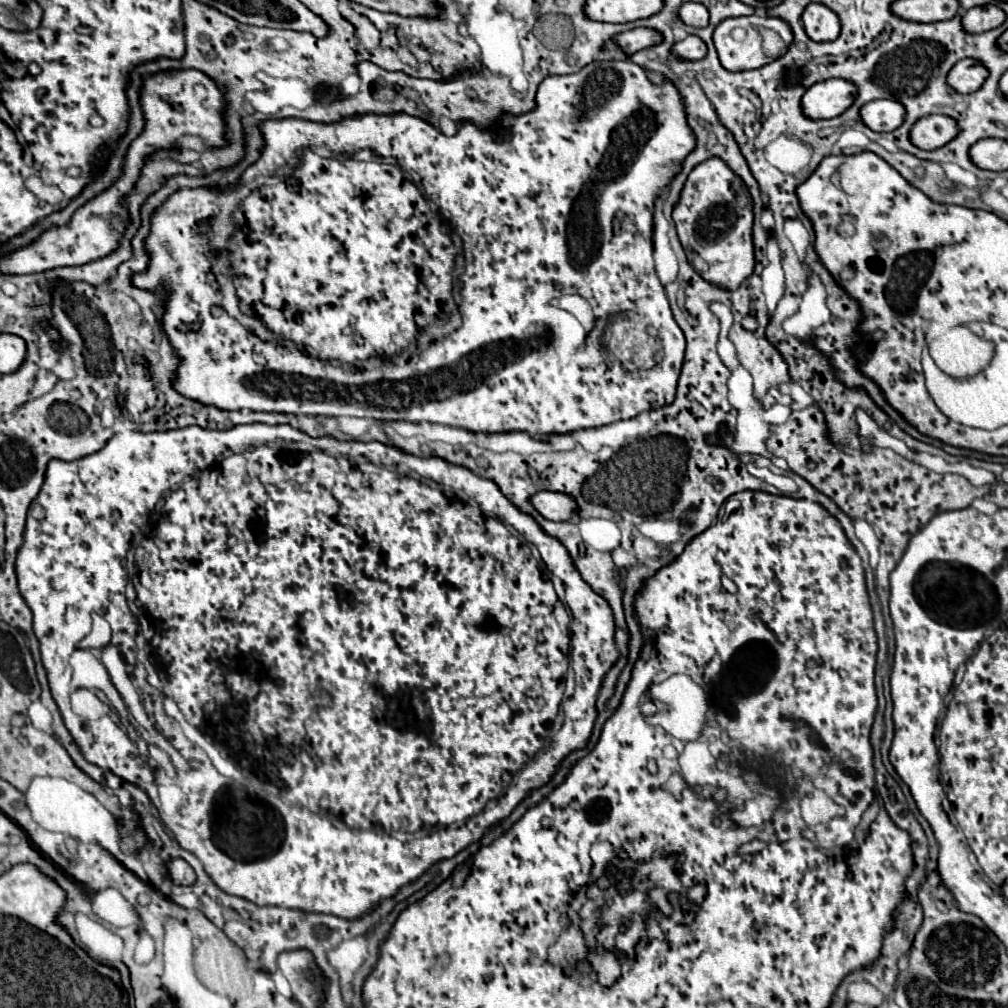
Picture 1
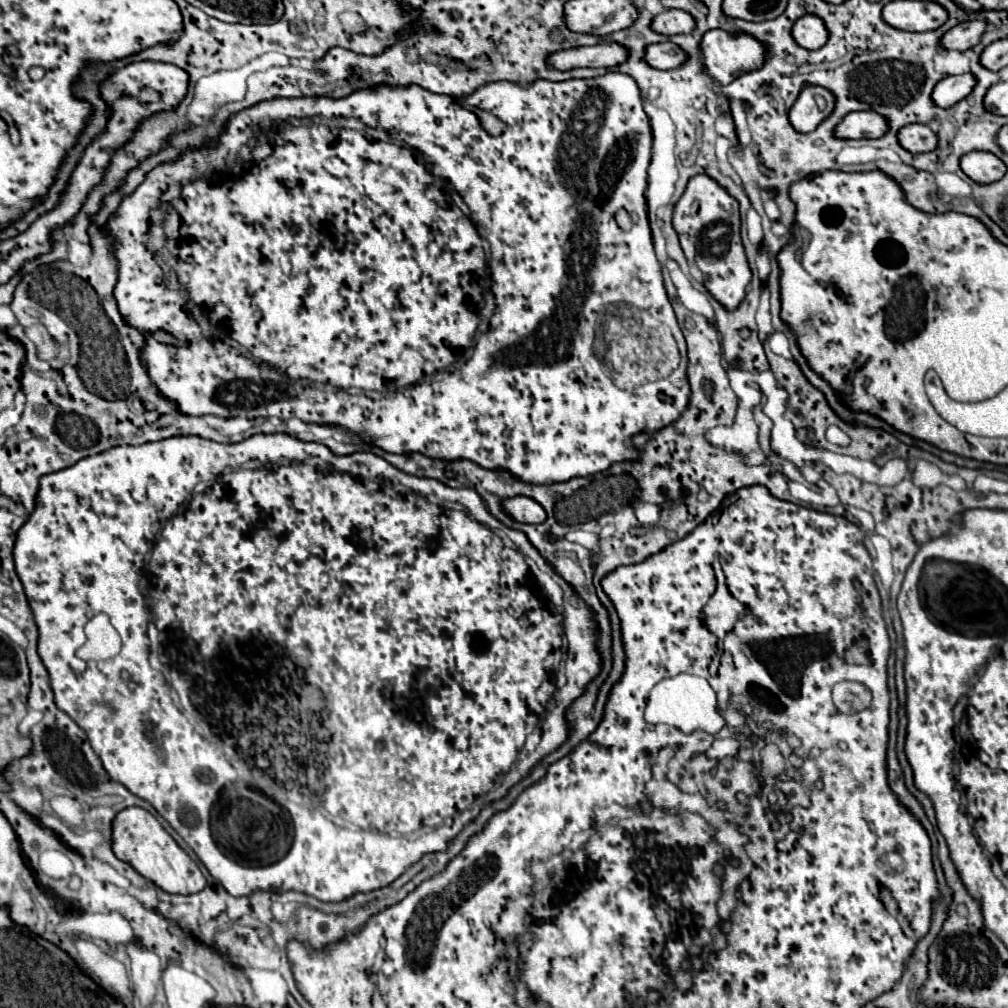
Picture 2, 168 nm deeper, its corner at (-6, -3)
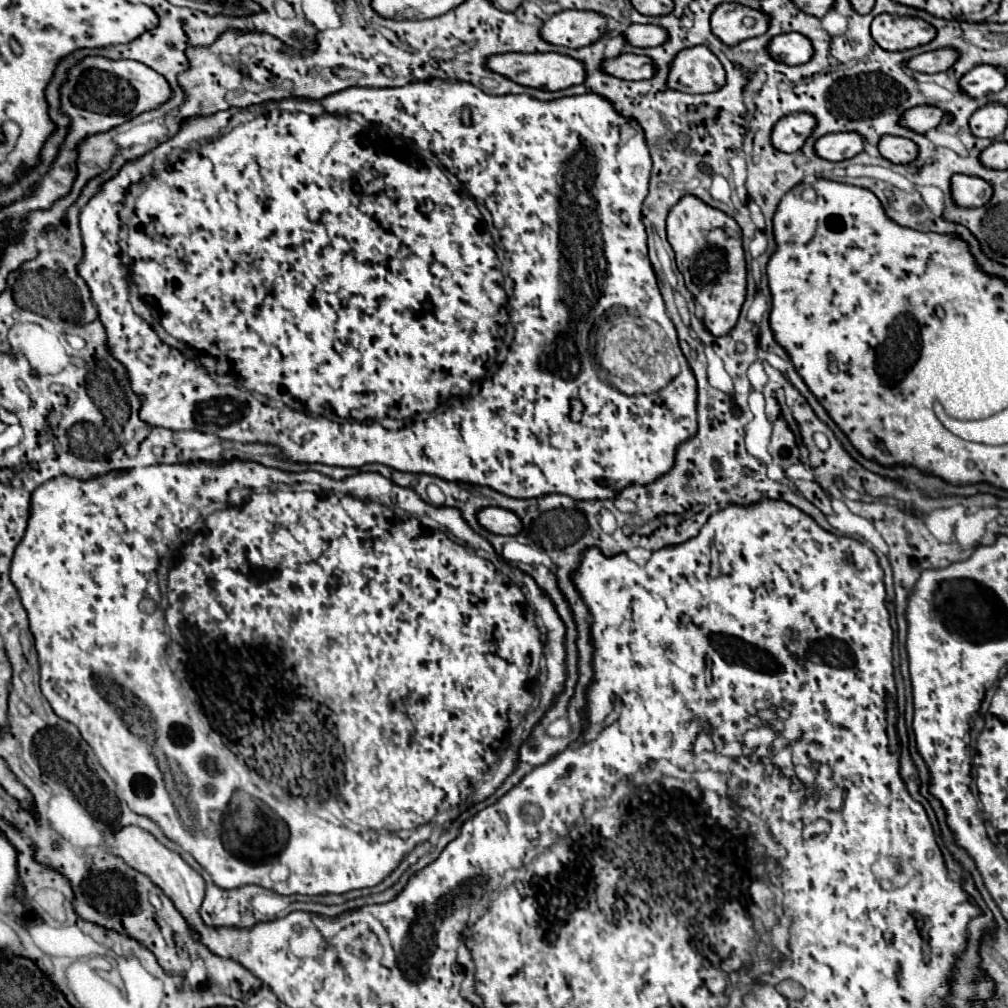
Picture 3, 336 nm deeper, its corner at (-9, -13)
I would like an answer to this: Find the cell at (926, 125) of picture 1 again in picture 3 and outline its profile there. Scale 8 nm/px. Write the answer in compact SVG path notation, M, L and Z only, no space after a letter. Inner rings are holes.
M883 136L877 148L879 148L879 154L891 164L909 164L917 158L917 146L907 138Z

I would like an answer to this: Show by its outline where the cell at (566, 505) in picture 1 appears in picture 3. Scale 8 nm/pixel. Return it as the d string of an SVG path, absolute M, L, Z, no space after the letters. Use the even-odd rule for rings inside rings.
M483 508L477 514L477 522L493 534L517 534L521 530L521 520L503 508Z

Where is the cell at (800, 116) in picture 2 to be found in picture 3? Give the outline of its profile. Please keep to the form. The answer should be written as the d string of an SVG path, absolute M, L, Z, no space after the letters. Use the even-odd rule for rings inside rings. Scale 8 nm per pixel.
M789 114L781 118L771 130L771 144L779 152L797 152L807 136L815 128L815 118L811 114Z

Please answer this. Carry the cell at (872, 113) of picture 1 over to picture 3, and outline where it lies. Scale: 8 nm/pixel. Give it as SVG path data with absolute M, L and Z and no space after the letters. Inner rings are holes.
M855 132L827 134L815 142L815 154L829 162L841 162L857 156L863 150L863 138Z

